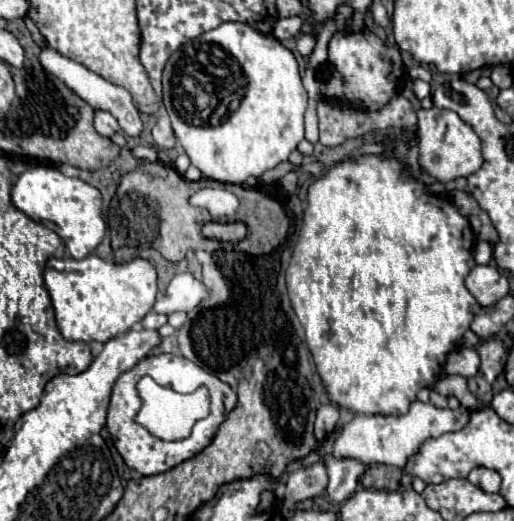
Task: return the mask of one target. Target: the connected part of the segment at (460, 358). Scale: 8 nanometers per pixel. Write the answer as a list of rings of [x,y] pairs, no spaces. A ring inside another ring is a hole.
[[[458,348],[454,350],[454,354],[448,354],[444,372],[448,376],[458,374],[464,378],[472,378],[474,374],[478,374],[478,366],[480,366],[480,356],[474,348]]]

